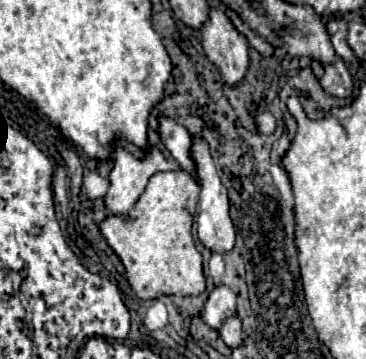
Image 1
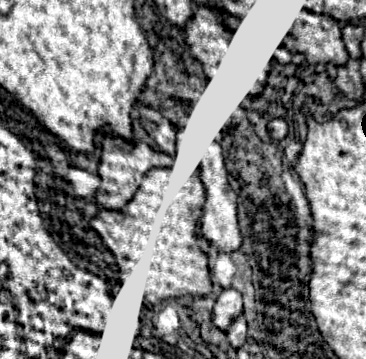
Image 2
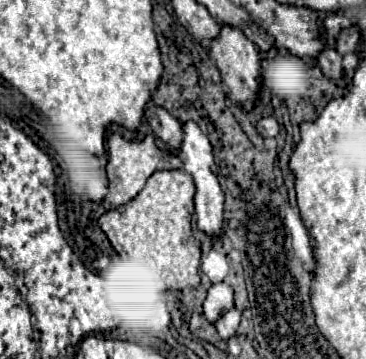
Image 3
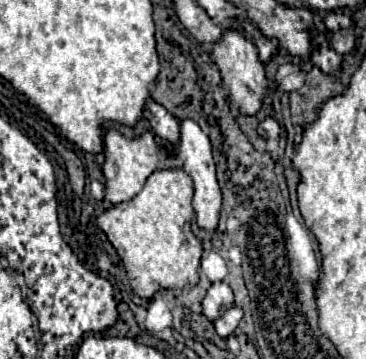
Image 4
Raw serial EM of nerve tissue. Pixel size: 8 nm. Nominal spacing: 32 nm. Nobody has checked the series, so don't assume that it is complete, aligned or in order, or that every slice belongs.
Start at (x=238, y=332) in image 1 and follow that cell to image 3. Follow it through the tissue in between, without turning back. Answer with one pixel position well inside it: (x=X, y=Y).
(x=227, y=326)

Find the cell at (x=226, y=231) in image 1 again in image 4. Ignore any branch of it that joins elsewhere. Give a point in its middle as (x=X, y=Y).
(x=194, y=147)

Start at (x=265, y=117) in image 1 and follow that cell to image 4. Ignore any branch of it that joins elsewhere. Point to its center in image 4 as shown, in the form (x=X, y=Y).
(x=269, y=129)

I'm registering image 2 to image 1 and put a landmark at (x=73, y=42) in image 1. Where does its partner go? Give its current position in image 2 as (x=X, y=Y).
(x=54, y=35)

